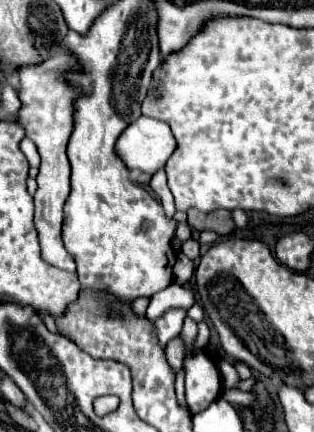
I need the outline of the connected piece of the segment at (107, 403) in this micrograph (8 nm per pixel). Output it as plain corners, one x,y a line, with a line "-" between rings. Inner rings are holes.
100,396
98,400
94,400
94,412
98,416
104,416
104,414
116,410
116,408
118,408
118,400
116,398
104,398
104,396

